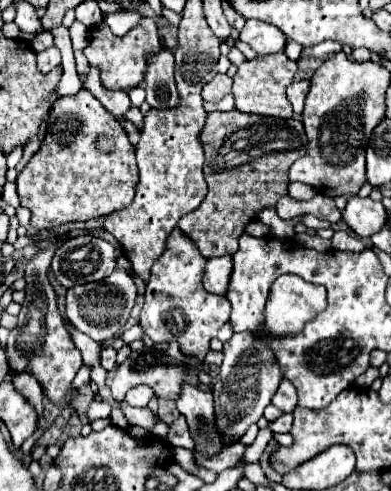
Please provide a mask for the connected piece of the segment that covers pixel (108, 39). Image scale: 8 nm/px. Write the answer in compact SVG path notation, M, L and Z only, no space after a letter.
M142 17L140 23L130 29L124 37L118 37L112 34L106 23L96 25L92 29L92 39L88 43L88 47L84 49L90 65L100 69L100 77L102 77L102 85L108 89L132 89L136 85L142 83L142 75L146 71L146 63L144 63L144 55L148 51L158 51L158 47L162 45L156 23L150 17Z

